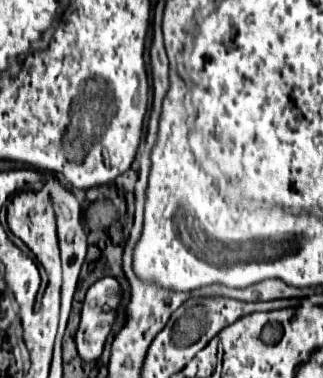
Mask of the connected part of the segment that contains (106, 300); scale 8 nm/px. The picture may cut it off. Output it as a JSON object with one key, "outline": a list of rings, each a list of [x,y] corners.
{"outline":[[[104,277],[90,285],[76,331],[76,347],[84,361],[96,361],[102,355],[106,337],[116,321],[120,299],[122,289],[114,277]]]}

